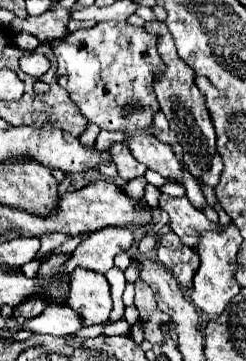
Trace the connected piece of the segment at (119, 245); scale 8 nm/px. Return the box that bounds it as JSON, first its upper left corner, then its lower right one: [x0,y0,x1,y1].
[66,227,132,275]

